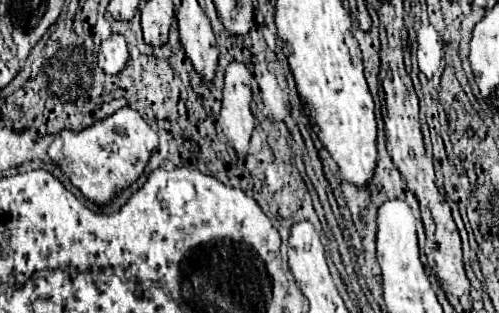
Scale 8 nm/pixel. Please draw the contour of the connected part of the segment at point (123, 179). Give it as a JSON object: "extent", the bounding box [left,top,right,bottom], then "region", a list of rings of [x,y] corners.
{"extent":[58,108,158,206],"region":[[[120,108],[106,120],[92,124],[82,132],[74,134],[64,130],[58,136],[62,138],[66,152],[66,158],[60,162],[60,170],[90,202],[98,206],[112,204],[126,186],[136,182],[158,146],[158,134],[132,108]]]}

